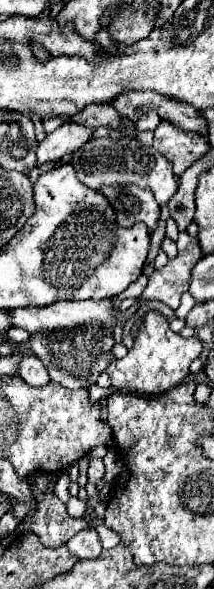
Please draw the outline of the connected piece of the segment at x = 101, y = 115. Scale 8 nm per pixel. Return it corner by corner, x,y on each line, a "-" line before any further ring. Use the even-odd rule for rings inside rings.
87,106
87,110
83,110
83,114
75,114
73,122
81,122
87,128
107,126
113,130
123,130
121,116
115,112
113,106

